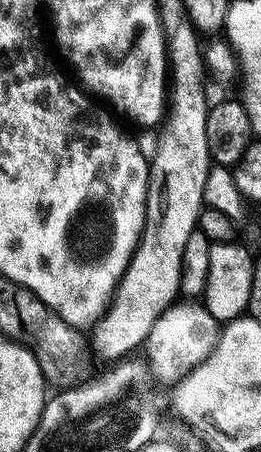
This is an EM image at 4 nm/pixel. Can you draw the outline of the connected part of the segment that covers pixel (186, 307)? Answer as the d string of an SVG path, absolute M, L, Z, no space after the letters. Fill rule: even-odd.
M178 300L161 313L145 337L143 346L147 348L148 364L162 383L176 384L215 348L218 333L219 323L204 305Z

